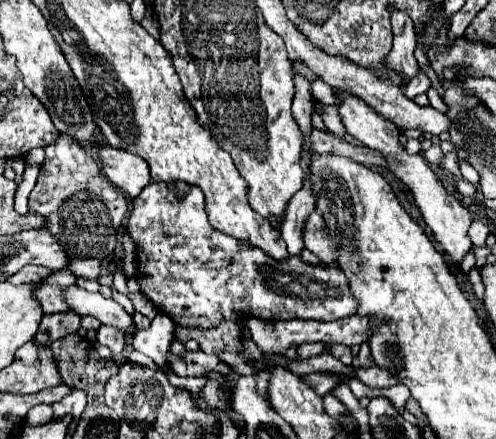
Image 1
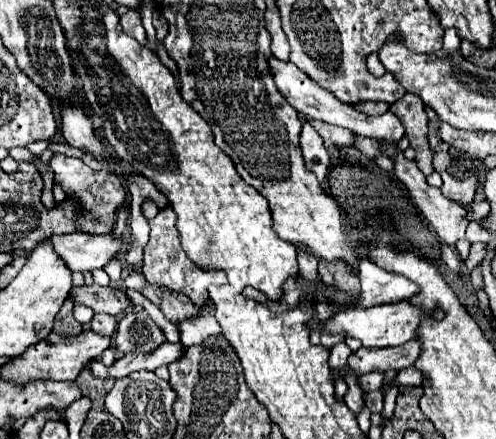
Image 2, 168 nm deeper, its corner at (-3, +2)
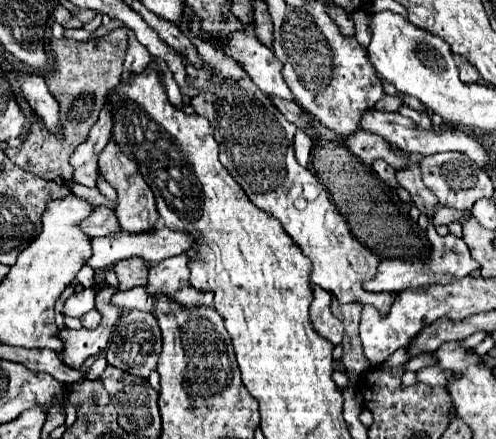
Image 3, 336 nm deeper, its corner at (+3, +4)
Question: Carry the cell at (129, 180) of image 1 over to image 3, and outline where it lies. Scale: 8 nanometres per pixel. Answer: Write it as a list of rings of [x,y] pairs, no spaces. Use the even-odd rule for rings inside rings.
[[[19,75],[17,81],[31,109],[43,117],[49,131],[55,131],[59,125],[59,103],[55,101],[55,97],[51,97],[43,77],[41,75]]]

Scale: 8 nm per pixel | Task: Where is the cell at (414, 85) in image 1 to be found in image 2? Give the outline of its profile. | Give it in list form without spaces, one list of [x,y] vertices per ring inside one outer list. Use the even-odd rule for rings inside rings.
[[[455,27],[445,29],[443,49],[445,49],[445,51],[459,51],[459,47],[461,47],[461,39],[459,39],[459,33],[455,31]]]

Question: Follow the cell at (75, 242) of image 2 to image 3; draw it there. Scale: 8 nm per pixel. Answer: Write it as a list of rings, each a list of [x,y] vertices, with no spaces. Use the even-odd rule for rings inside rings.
[[[157,227],[155,231],[151,233],[141,233],[141,235],[131,235],[131,233],[115,233],[115,235],[109,235],[109,237],[95,237],[91,239],[93,243],[93,255],[89,259],[89,265],[93,269],[105,269],[105,267],[111,267],[113,263],[125,259],[125,257],[143,257],[145,261],[149,263],[159,263],[163,259],[169,259],[169,257],[175,257],[175,255],[183,255],[185,251],[189,251],[189,247],[193,247],[193,237],[189,237],[187,233],[181,233],[181,231],[171,231],[167,227]]]

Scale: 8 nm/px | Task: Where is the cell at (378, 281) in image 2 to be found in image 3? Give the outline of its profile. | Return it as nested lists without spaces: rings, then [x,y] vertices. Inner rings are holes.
[[[433,225],[427,229],[427,241],[429,241],[429,259],[425,263],[421,261],[399,261],[399,259],[383,259],[379,265],[379,273],[373,281],[365,283],[365,289],[369,291],[405,291],[405,289],[415,289],[415,287],[423,287],[429,285],[433,281],[441,281],[441,283],[449,283],[453,279],[461,279],[467,277],[471,271],[479,269],[477,261],[471,257],[469,247],[465,245],[465,241],[461,237],[453,237],[451,233],[447,237],[437,235],[437,231],[433,229]]]

